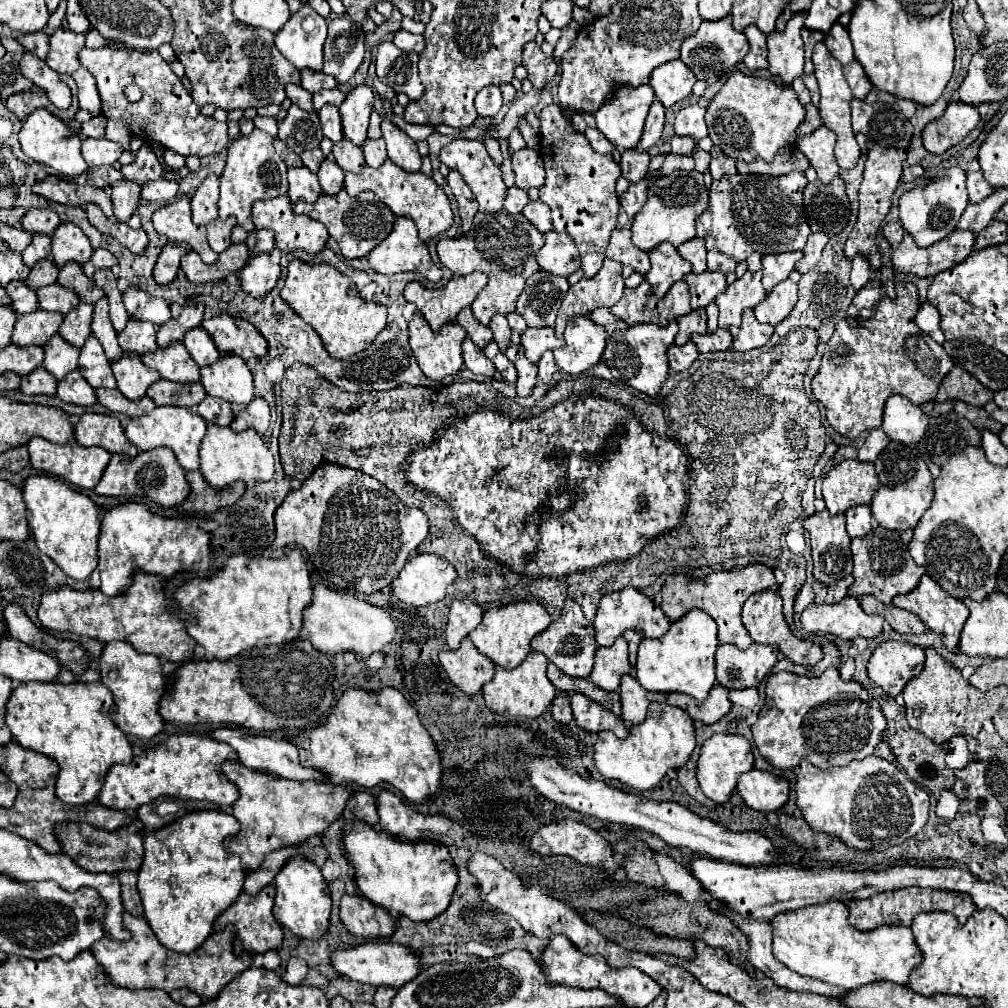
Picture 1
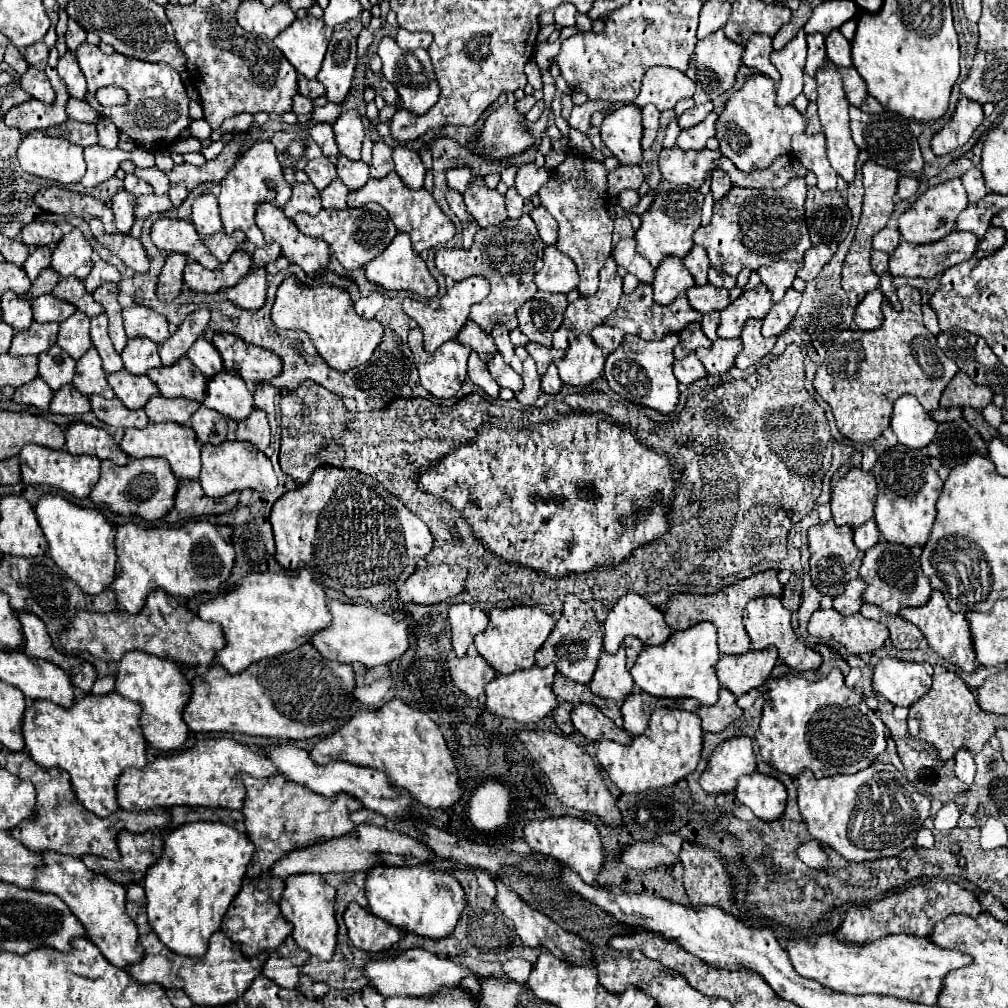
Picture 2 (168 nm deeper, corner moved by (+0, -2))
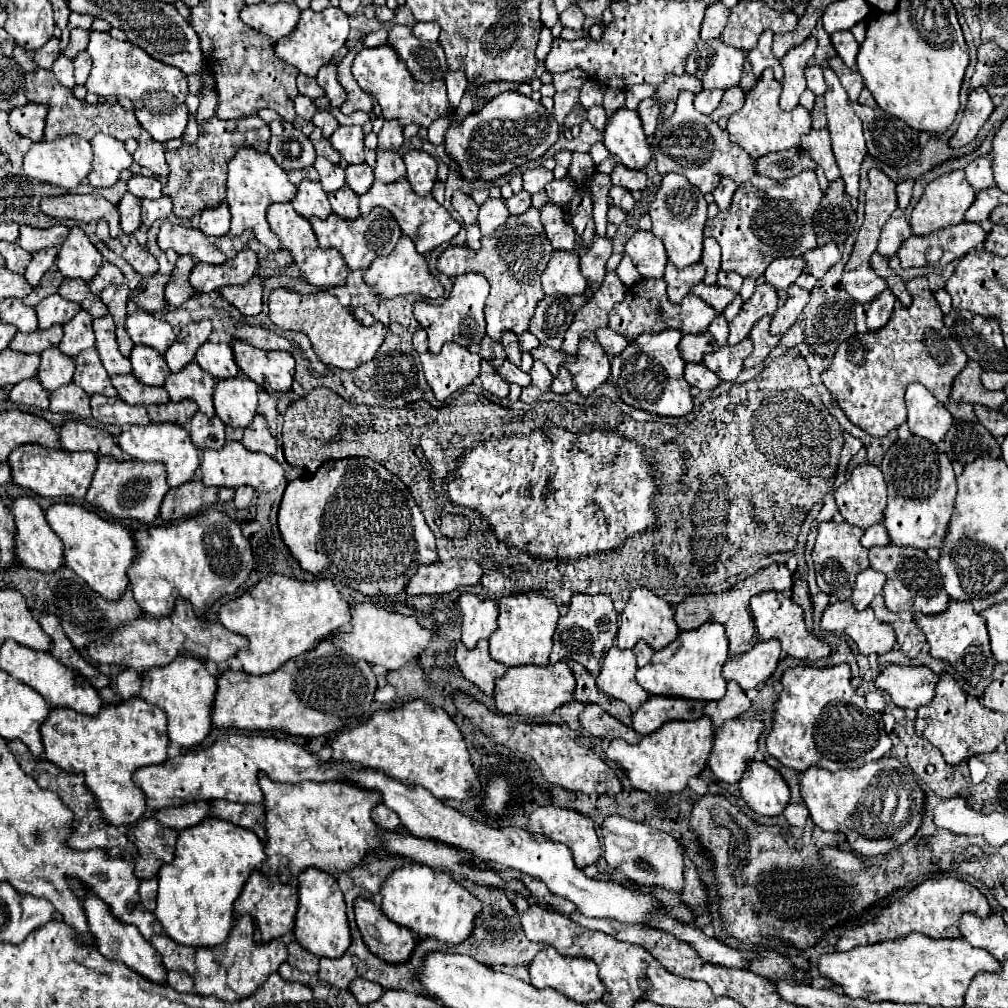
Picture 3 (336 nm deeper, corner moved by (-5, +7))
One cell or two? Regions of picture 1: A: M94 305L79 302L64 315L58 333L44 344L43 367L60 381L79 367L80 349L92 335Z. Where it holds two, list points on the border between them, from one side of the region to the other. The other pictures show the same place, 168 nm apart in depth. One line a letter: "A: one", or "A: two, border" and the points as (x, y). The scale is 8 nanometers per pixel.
A: two, border (59, 333), (63, 339), (79, 349)

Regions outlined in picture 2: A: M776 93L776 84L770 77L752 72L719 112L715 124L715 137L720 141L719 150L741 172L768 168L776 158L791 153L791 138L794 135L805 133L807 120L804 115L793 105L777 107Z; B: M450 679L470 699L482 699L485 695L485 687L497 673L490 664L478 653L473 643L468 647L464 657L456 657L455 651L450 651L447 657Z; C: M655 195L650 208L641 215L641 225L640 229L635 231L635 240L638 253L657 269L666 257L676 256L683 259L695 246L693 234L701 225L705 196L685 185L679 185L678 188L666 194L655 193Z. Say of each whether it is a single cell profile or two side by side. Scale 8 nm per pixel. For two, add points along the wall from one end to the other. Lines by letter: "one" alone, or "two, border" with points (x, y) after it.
A: one
B: one
C: one

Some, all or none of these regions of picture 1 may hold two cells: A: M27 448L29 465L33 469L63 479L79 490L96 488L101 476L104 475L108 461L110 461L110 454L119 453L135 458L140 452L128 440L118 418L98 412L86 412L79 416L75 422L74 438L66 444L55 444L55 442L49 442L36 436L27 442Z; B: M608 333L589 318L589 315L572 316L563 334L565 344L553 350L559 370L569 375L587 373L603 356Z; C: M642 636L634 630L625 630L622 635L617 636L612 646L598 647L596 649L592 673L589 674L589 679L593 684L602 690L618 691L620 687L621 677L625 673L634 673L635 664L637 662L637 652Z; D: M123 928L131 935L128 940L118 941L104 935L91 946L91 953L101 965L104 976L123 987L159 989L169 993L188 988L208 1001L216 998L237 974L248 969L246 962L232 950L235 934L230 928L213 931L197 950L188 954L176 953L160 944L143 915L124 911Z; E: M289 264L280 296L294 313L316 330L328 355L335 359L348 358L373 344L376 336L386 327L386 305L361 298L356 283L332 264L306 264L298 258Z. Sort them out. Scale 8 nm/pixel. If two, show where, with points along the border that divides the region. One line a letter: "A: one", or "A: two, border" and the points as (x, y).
A: two, border (74, 437), (75, 441), (81, 445), (103, 447), (109, 454)
B: one
C: two, border (620, 635), (627, 644), (628, 663), (632, 672)
D: one
E: one

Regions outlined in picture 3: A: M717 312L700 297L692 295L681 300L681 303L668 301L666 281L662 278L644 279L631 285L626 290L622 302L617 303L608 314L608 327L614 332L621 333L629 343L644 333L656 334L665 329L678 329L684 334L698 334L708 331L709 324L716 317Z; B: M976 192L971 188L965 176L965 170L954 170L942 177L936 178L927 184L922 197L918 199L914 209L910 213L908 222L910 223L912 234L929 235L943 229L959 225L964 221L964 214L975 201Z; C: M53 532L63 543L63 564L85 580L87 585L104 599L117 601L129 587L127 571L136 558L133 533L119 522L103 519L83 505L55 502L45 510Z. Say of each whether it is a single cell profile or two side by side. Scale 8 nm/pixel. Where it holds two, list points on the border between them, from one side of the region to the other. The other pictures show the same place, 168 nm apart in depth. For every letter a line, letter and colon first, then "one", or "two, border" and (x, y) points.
A: one
B: one
C: one

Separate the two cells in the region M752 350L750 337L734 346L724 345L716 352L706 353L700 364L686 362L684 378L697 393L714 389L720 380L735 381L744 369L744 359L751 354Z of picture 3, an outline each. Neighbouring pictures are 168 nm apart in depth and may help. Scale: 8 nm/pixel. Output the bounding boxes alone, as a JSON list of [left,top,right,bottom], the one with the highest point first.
[[703,337,753,381],[684,362,720,393]]

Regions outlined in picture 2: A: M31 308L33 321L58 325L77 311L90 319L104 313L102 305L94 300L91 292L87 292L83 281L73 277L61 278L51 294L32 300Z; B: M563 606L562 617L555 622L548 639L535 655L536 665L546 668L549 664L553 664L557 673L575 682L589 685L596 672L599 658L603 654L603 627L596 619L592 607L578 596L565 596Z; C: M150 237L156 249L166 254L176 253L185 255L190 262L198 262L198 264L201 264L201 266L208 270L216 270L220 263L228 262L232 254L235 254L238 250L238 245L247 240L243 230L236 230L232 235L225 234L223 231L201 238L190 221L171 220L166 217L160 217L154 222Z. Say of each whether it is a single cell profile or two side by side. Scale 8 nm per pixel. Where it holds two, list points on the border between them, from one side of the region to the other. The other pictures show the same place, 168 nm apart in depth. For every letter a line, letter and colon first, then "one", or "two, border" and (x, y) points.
A: two, border (51, 295), (69, 301), (77, 310)
B: one
C: two, border (202, 238), (202, 242), (207, 249), (220, 262)

